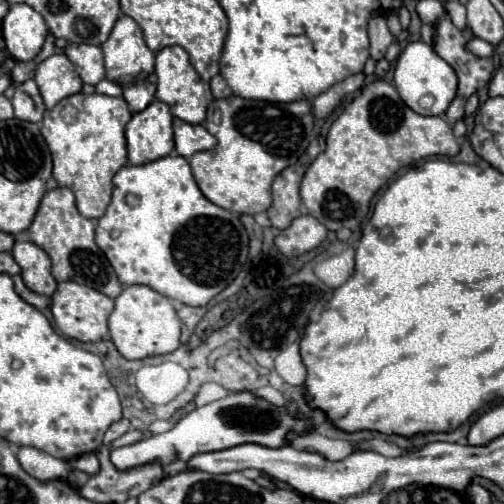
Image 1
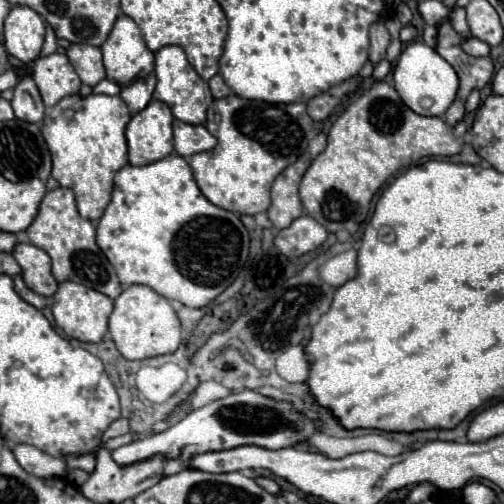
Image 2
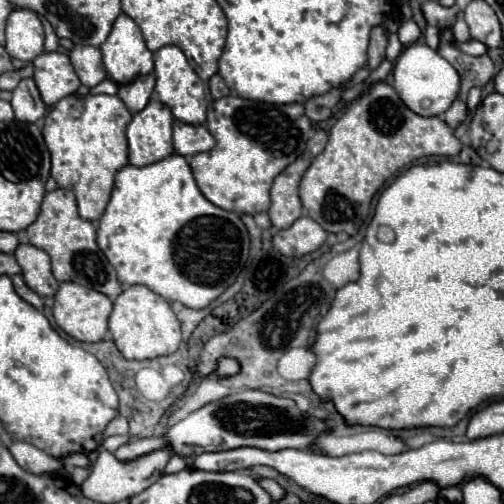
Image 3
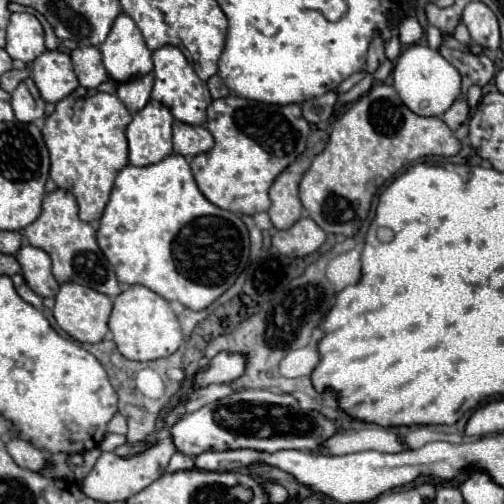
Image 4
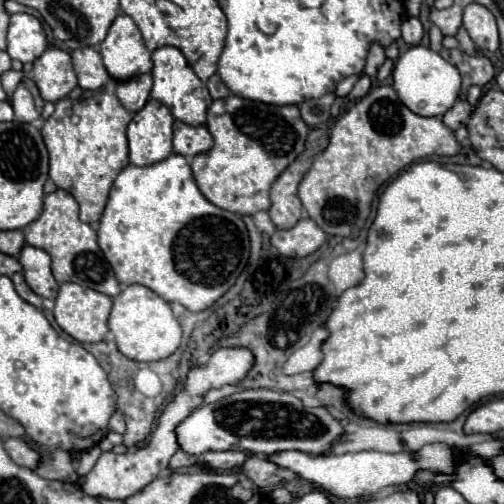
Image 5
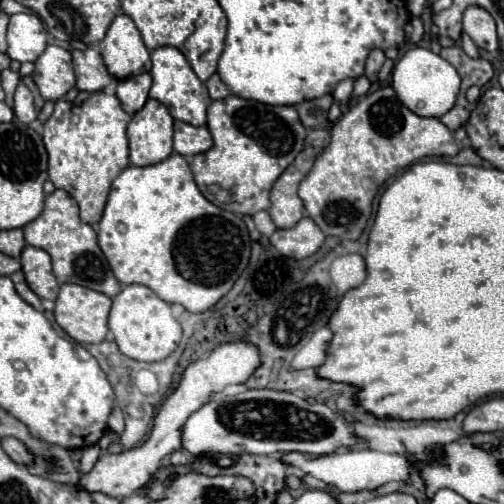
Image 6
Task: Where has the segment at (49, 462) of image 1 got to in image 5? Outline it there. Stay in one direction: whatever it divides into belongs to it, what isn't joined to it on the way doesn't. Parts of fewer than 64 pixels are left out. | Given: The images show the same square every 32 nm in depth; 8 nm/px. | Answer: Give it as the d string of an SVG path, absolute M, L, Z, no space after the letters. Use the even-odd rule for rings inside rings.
M8 438L4 440L4 448L6 452L10 454L10 458L20 464L20 466L26 466L26 468L36 468L38 460L40 460L40 454L36 450L32 450L24 440L20 438Z

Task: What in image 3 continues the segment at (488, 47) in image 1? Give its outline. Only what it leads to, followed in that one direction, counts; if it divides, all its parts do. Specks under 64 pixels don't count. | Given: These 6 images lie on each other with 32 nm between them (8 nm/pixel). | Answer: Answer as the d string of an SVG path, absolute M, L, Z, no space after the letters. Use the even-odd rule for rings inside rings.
M470 40L470 42L464 42L464 44L454 42L454 46L460 48L462 52L466 52L466 54L472 54L472 56L482 56L482 54L486 54L484 44L480 44L480 42L476 42L476 40Z

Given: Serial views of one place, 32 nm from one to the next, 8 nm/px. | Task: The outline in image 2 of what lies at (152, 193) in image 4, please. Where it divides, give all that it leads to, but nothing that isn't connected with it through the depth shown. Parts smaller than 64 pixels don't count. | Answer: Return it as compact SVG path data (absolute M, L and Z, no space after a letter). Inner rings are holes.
M170 154L146 166L128 164L118 170L112 200L98 222L96 242L116 268L118 280L124 286L144 284L160 296L178 300L190 308L204 308L236 280L248 258L250 244L248 230L240 222L240 216L206 200L196 186L188 162L178 154Z

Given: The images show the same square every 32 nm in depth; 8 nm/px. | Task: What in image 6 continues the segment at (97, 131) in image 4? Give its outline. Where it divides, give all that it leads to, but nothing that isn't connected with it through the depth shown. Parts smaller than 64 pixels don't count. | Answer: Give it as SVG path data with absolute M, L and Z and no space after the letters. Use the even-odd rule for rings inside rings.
M96 92L82 106L58 100L54 114L44 124L44 146L48 150L48 178L56 188L72 194L80 206L82 222L94 226L100 222L112 180L130 164L126 126L130 114L120 106L114 94Z

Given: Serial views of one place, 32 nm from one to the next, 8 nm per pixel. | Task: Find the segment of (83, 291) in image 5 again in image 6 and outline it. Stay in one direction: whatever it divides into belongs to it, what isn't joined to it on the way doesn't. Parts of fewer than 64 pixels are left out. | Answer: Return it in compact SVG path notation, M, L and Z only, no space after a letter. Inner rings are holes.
M62 284L60 294L56 298L56 308L54 316L58 326L76 342L80 344L96 344L102 342L108 334L108 312L110 312L112 300L96 290L78 286L78 284Z

